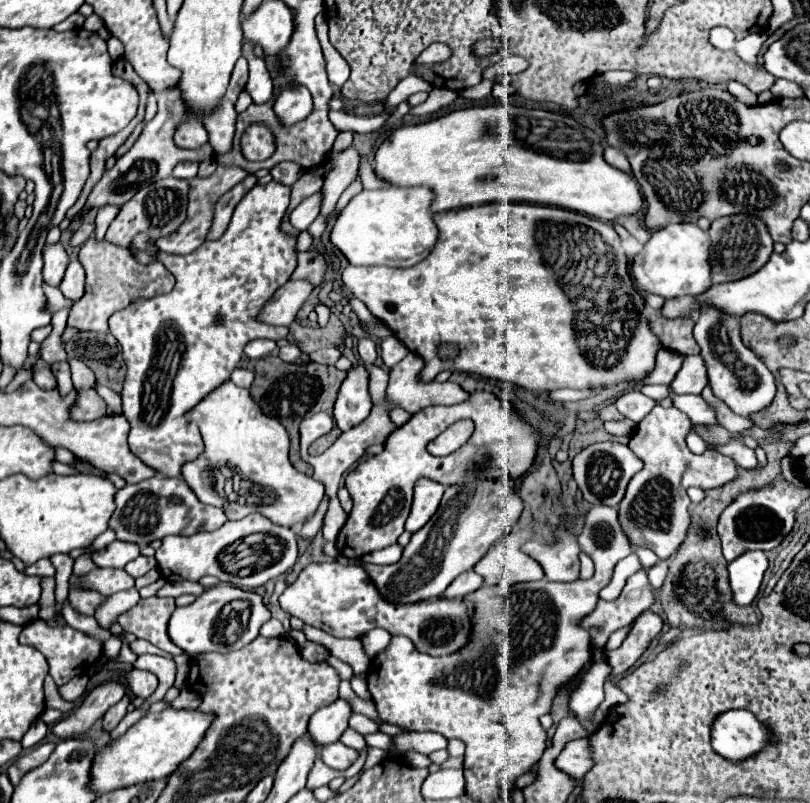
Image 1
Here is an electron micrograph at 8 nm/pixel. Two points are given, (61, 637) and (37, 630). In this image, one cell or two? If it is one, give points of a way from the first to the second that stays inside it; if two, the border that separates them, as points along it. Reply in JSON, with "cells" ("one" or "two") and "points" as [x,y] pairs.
{"cells":"one","points":[[49,632]]}

